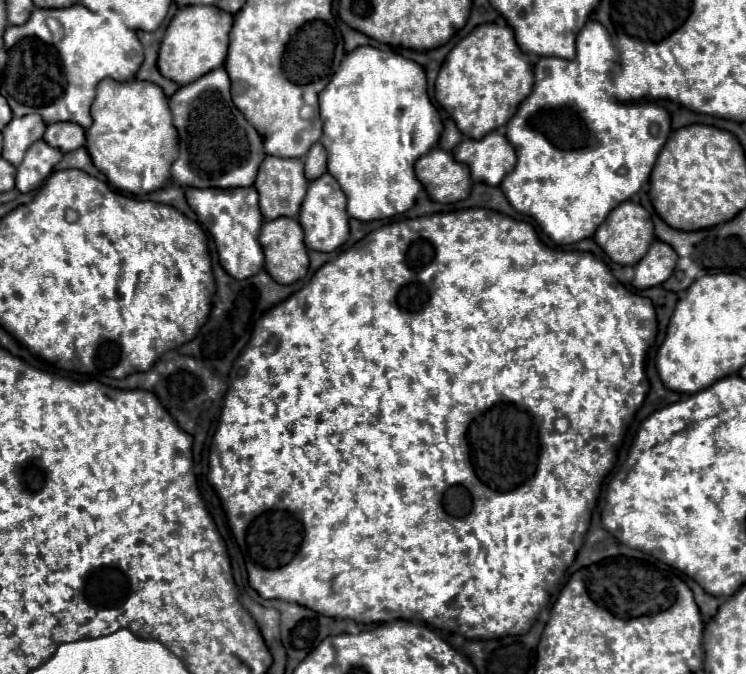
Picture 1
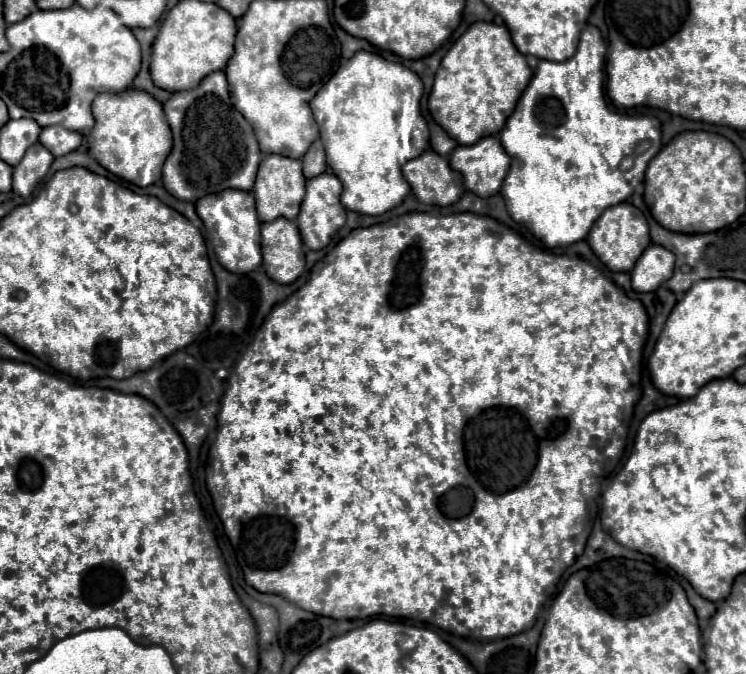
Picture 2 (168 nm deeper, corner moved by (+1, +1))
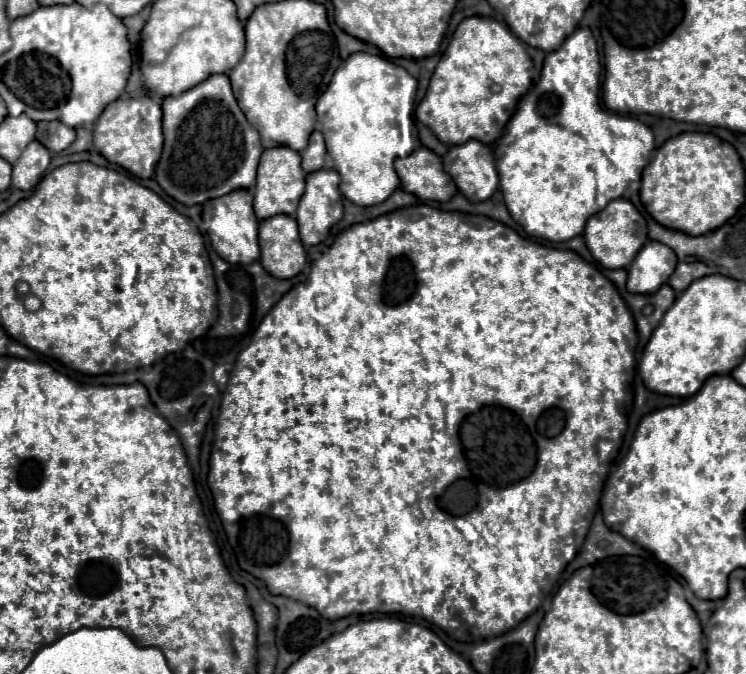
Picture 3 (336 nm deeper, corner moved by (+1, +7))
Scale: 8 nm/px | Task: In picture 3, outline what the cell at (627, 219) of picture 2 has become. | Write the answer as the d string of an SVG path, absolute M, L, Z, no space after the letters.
M628 199L610 201L598 215L592 215L584 229L584 239L594 259L606 269L624 269L634 261L634 255L648 239L646 221Z

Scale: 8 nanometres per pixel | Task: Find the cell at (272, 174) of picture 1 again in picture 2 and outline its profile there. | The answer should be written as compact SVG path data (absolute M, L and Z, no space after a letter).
M266 155L260 163L256 185L254 185L258 219L260 221L274 221L278 217L296 219L302 197L304 197L304 185L306 185L306 179L302 175L300 159L290 159L290 157L282 157L282 155Z

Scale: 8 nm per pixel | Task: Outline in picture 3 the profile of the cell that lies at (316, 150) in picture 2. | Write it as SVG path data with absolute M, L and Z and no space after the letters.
M314 131L310 137L310 143L304 151L300 151L302 155L302 169L306 173L310 171L318 171L324 167L324 159L326 159L326 147L324 147L324 137L320 131Z

